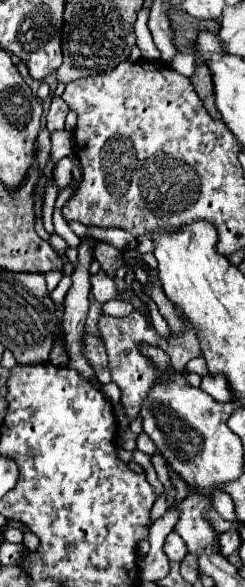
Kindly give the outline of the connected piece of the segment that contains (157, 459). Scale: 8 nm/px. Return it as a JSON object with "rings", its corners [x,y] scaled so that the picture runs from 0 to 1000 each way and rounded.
{"rings":[[[653,770],[620,773],[620,777],[612,777],[612,787],[620,787],[620,794],[629,794],[629,801],[637,801],[637,807],[645,807],[645,818],[653,818],[653,821],[661,821],[669,814],[686,814],[686,801],[669,797],[669,777],[661,777]]]}

